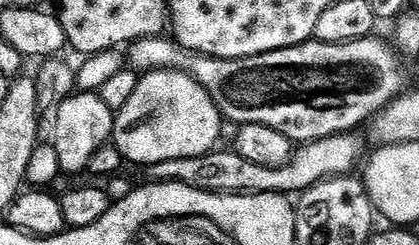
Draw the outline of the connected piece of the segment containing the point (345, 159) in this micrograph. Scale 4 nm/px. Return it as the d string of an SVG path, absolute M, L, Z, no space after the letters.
M359 132L333 134L328 138L318 139L300 145L292 153L291 161L283 166L270 169L268 166L253 164L245 160L245 156L235 153L234 149L216 148L210 154L182 158L181 160L165 160L161 164L146 167L145 174L153 182L181 182L202 190L213 190L219 194L286 194L298 195L327 178L347 176L364 157L363 138Z

